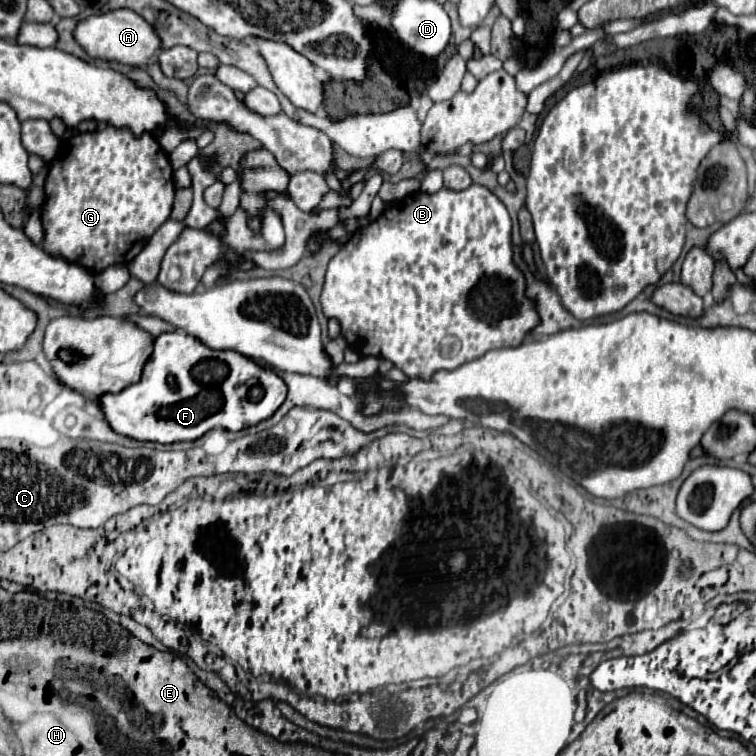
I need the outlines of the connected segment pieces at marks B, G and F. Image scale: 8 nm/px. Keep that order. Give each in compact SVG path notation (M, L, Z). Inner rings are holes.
M472 184L466 190L454 192L448 188L442 188L436 194L426 192L412 192L406 198L394 202L390 210L386 208L384 214L380 214L372 224L356 230L352 238L340 248L340 252L330 260L324 290L320 296L320 304L326 318L336 318L342 326L342 334L348 340L348 346L362 356L378 356L394 362L396 368L400 368L406 376L420 376L428 380L438 370L454 370L464 362L470 362L474 358L480 358L488 350L494 348L514 348L522 344L526 334L538 324L538 314L532 308L532 302L524 296L524 276L512 262L512 242L510 242L512 222L506 206L484 186Z
M106 126L68 138L60 144L46 178L46 202L42 206L46 238L42 248L96 274L112 264L128 264L146 246L146 240L170 218L174 202L172 174L174 170L168 156L150 134L134 138L128 128L116 130Z
M166 332L154 342L154 352L144 366L142 380L118 394L104 394L100 398L100 408L118 434L146 442L172 444L196 440L216 426L230 432L254 426L270 418L284 398L284 380L274 370L262 368L232 350L212 350L186 332ZM168 374L176 378L178 392L166 386Z

